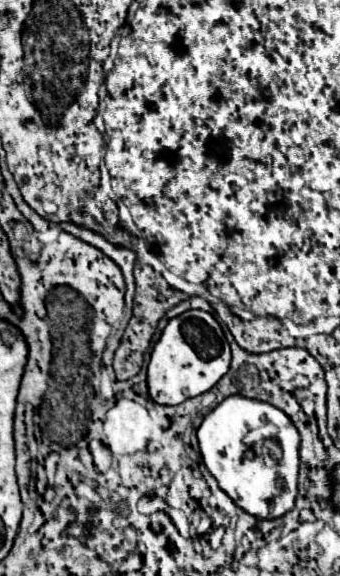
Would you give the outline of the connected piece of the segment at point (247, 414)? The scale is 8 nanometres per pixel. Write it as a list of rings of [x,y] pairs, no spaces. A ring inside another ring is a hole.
[[[228,396],[214,410],[210,410],[200,428],[198,428],[198,444],[200,454],[206,468],[218,480],[220,488],[248,514],[258,518],[280,518],[288,510],[294,508],[296,498],[296,482],[298,482],[298,446],[300,434],[290,420],[288,414],[280,412],[280,408],[272,404],[264,404],[264,400],[252,400],[246,396]],[[266,422],[272,422],[280,428],[280,442],[284,446],[284,456],[278,468],[266,466],[262,460],[246,460],[244,458],[244,434],[252,428],[258,428]]]

